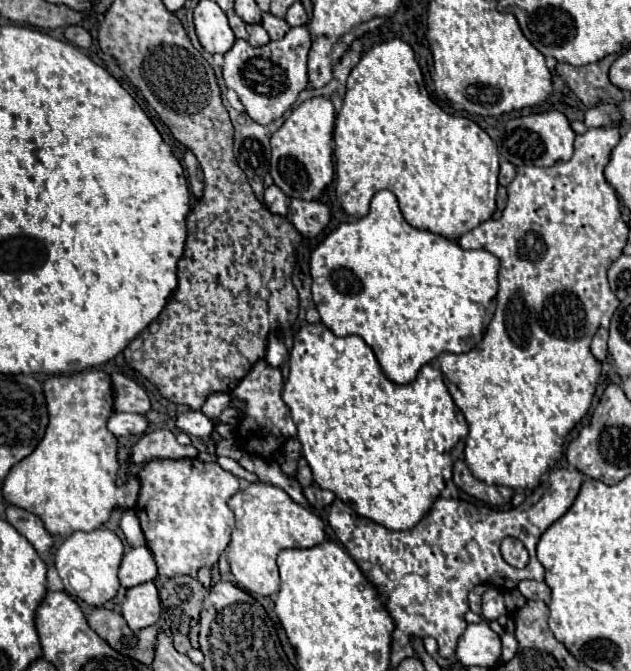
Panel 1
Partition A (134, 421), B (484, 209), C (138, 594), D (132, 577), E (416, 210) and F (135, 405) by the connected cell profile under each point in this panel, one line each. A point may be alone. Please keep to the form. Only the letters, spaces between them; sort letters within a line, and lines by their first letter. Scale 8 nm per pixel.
A
B E
C
D
F

